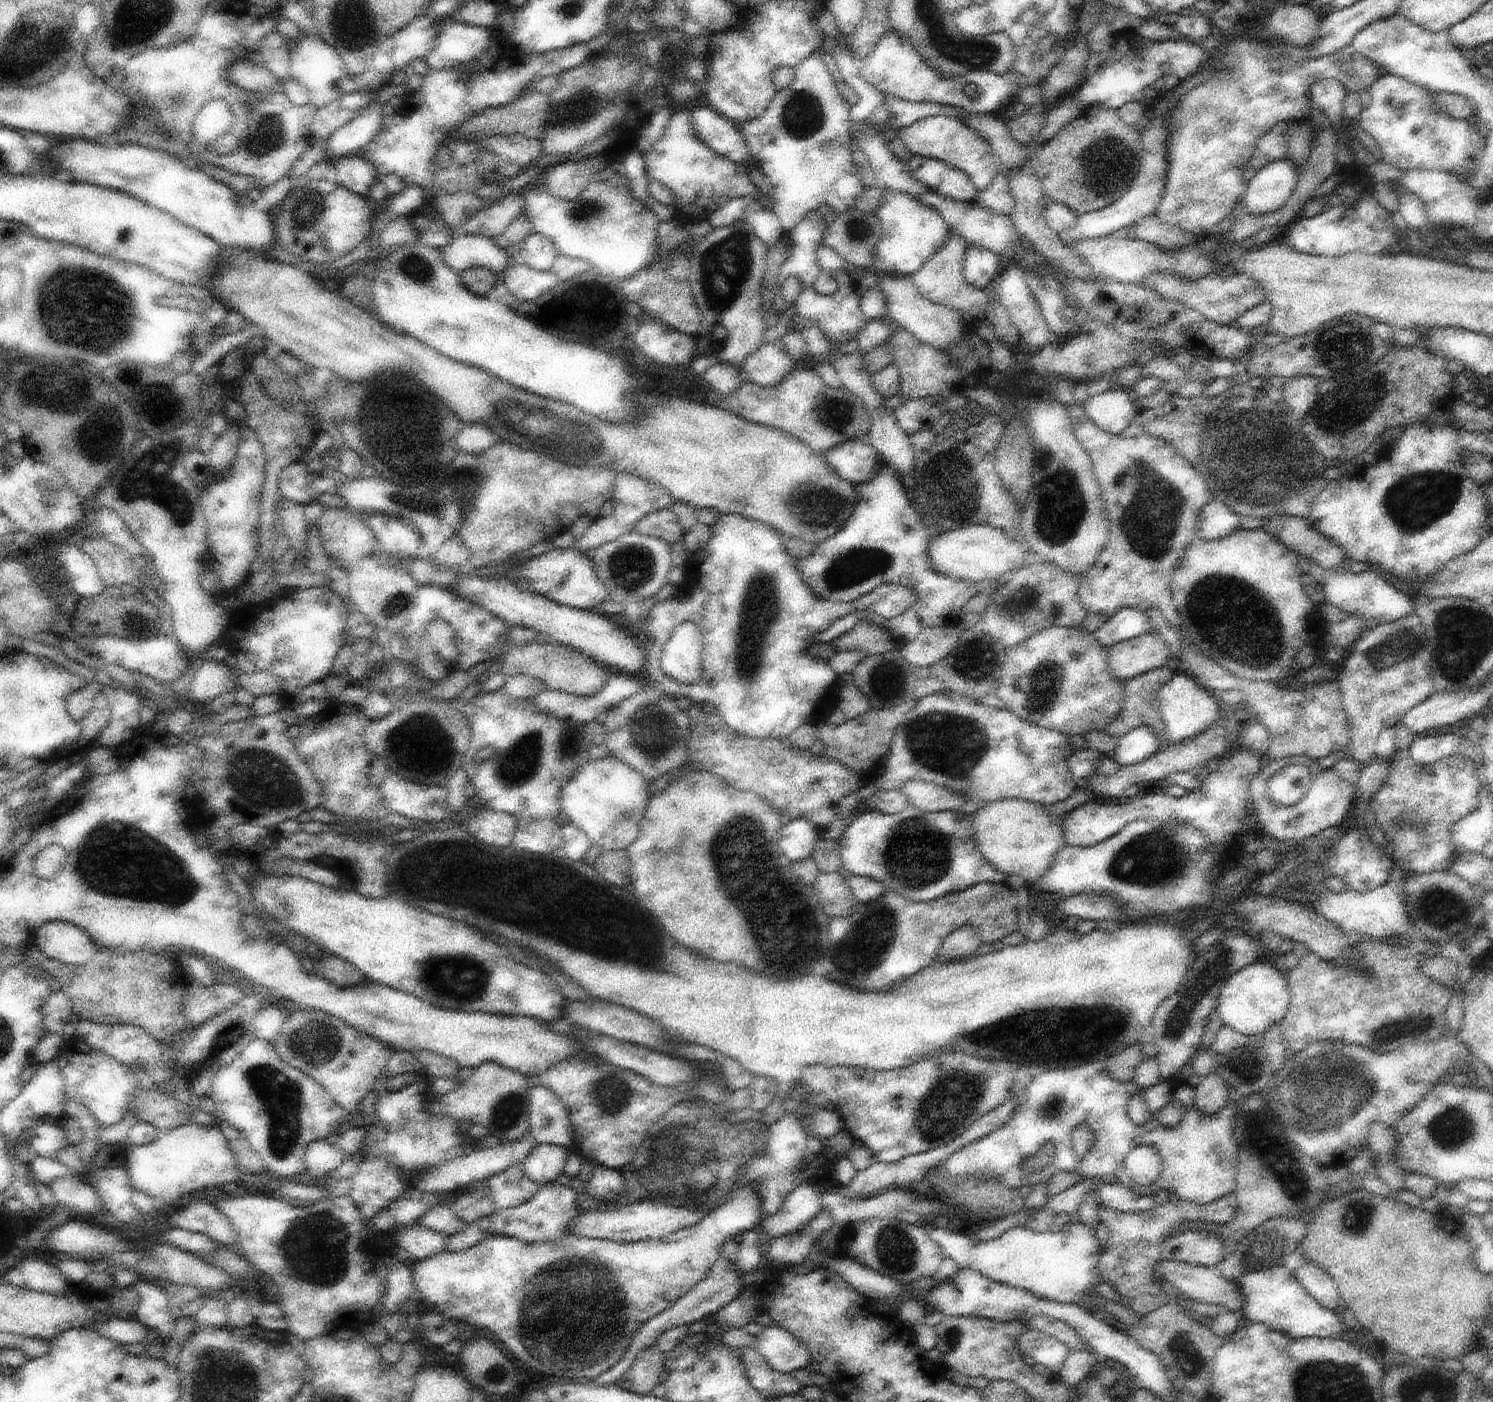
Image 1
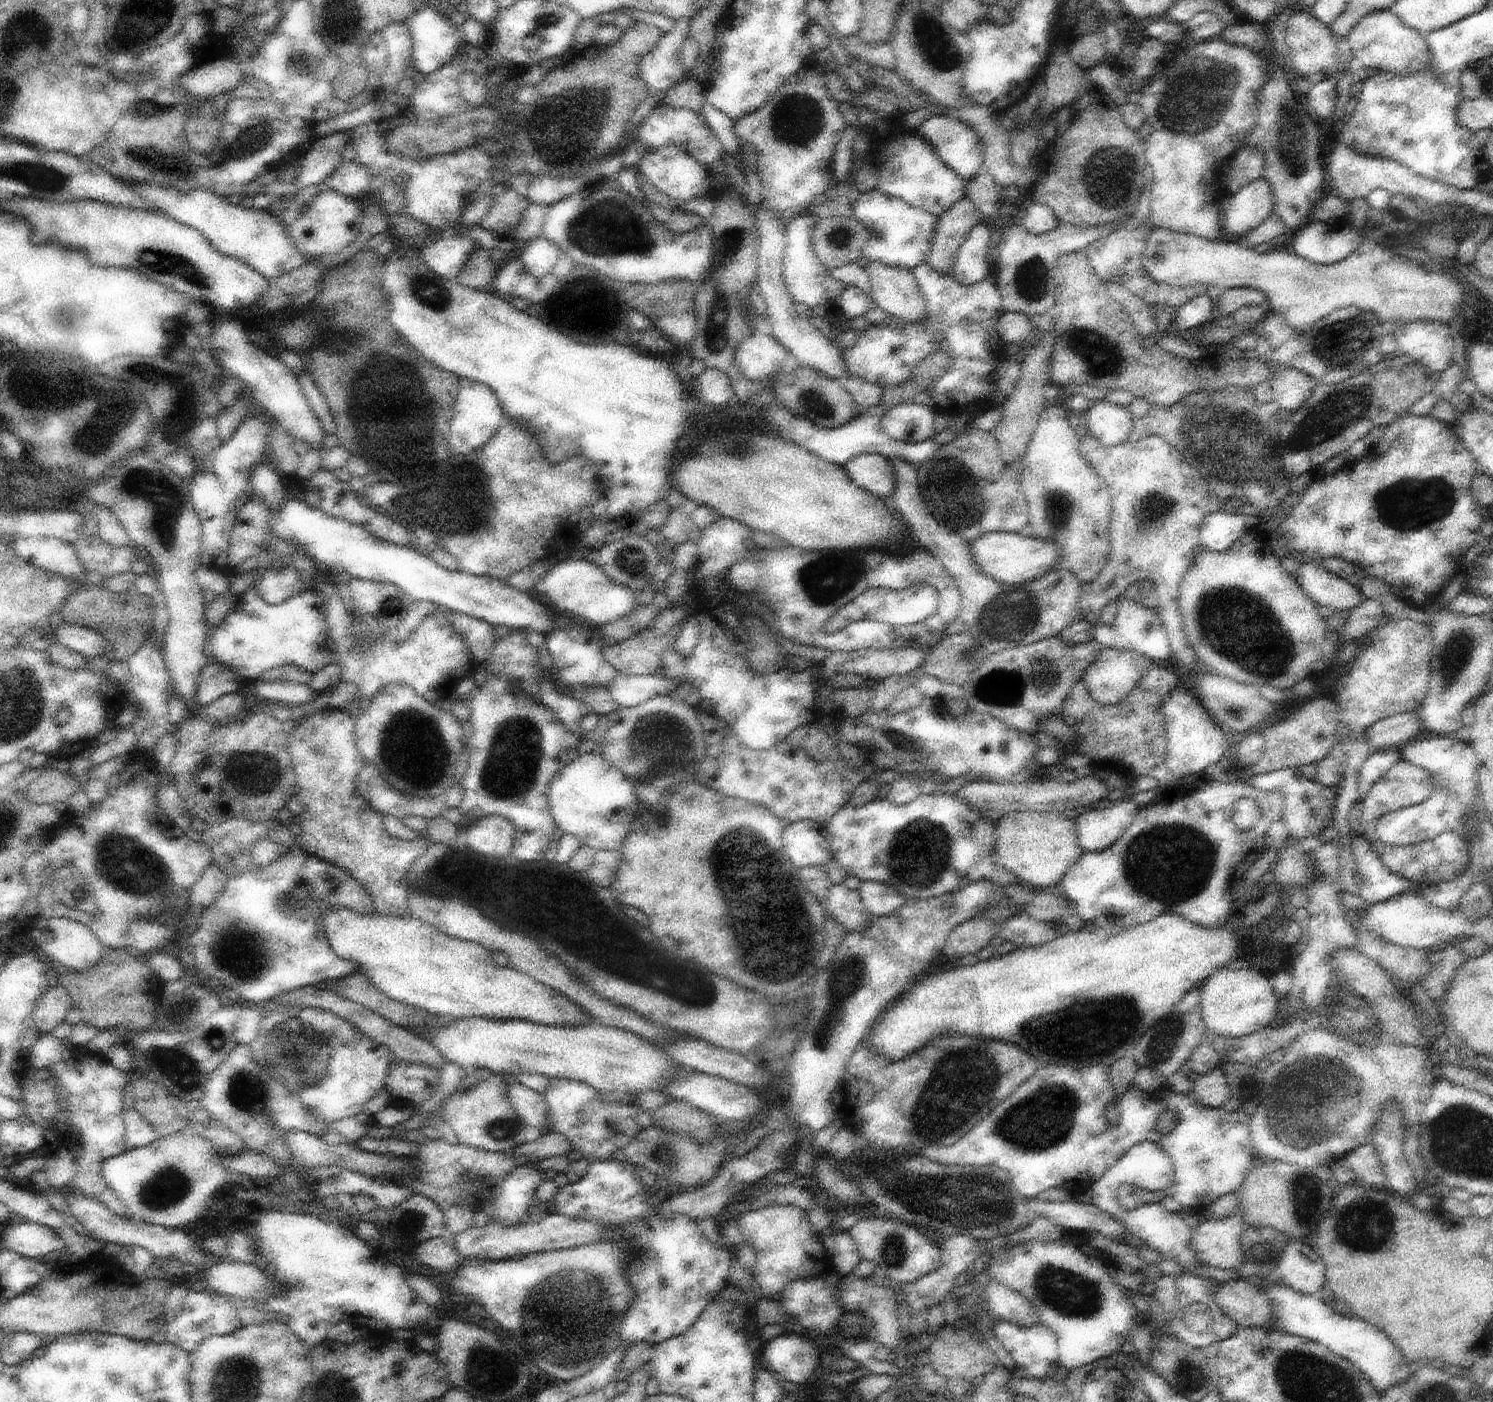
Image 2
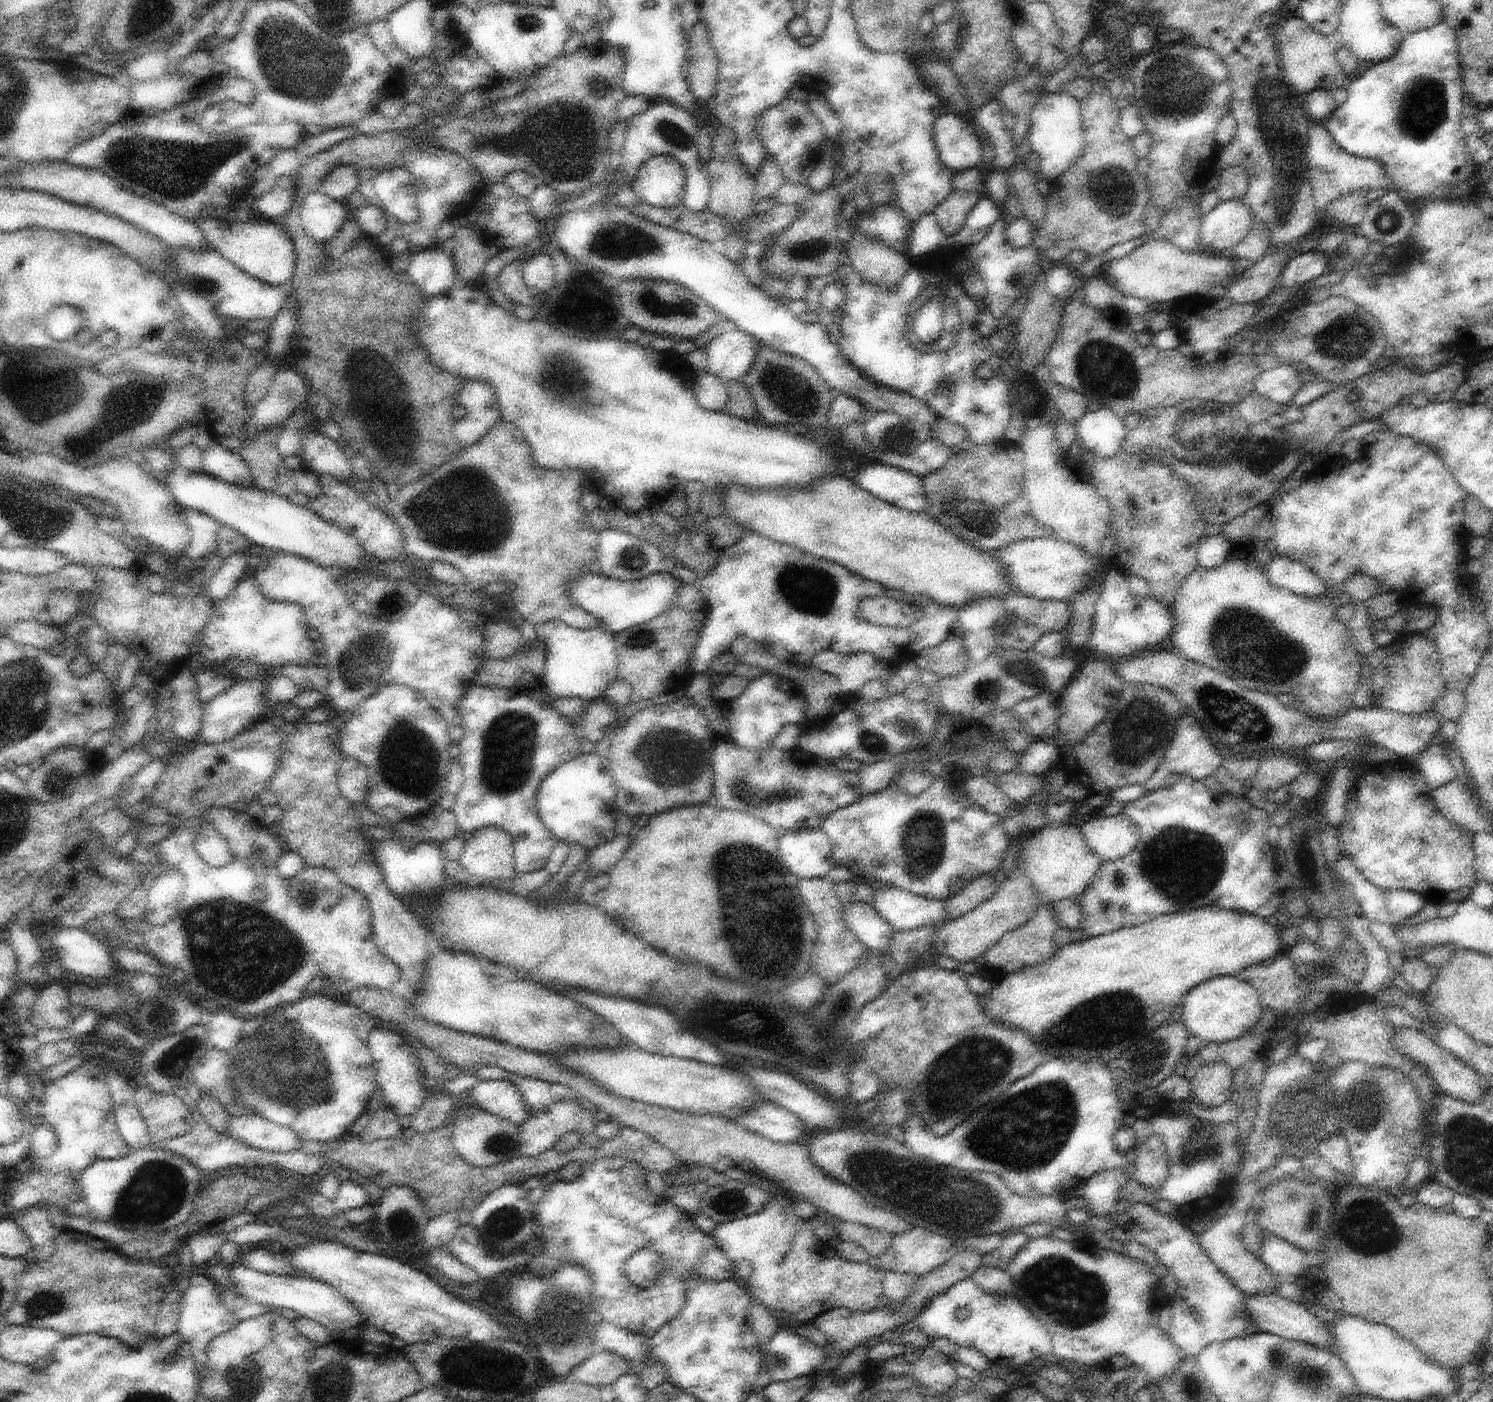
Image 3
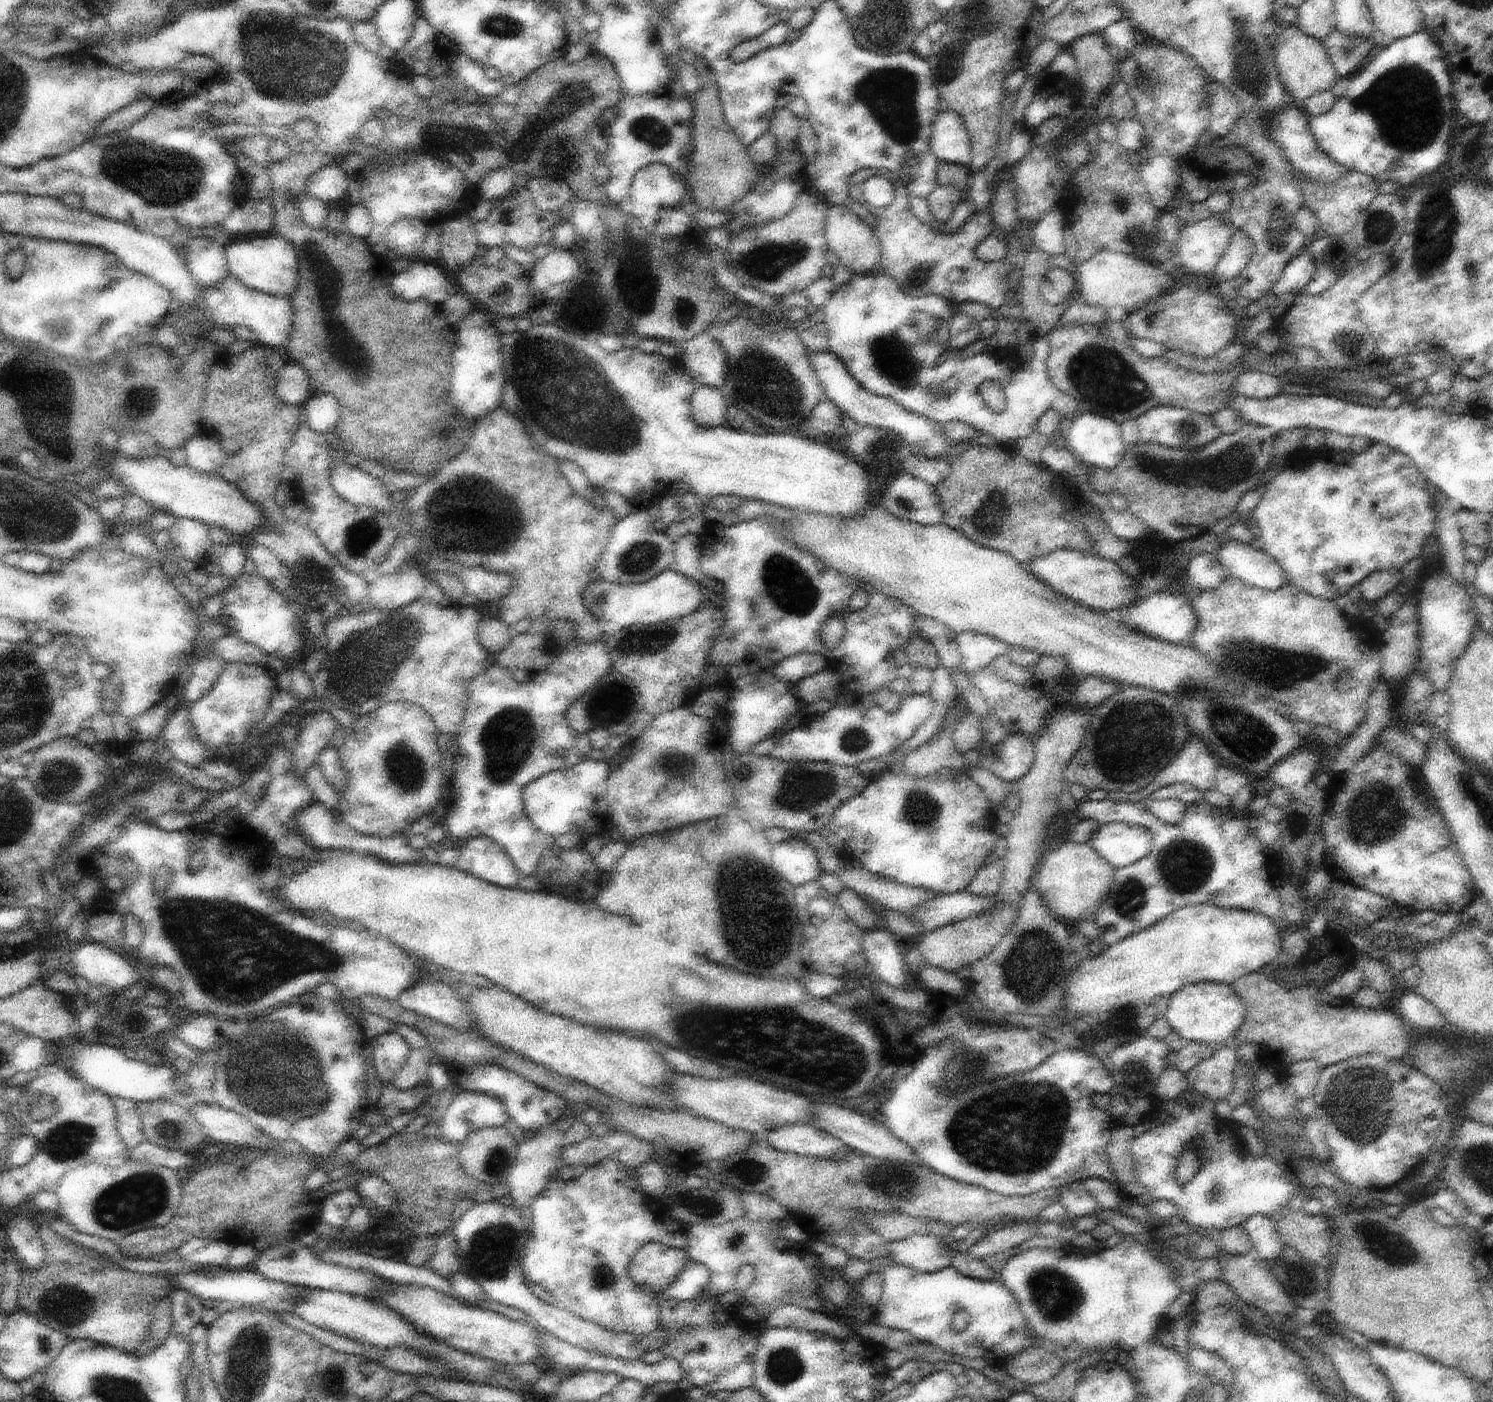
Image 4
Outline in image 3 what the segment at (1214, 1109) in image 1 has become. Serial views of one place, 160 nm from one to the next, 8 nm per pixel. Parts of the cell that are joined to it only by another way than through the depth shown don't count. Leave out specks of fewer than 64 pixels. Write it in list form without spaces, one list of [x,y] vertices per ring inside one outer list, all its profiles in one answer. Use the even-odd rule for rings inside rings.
[[[1228,1063],[1202,1065],[1191,1080],[1193,1096],[1204,1106],[1220,1106],[1233,1094],[1233,1068]]]

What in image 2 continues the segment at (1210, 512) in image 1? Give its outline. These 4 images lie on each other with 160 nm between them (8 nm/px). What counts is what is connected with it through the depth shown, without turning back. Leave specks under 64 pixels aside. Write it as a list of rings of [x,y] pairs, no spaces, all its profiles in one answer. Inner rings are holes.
[[[1220,508],[1209,514],[1201,524],[1202,546],[1208,550],[1224,552],[1259,522],[1257,516],[1227,513]]]

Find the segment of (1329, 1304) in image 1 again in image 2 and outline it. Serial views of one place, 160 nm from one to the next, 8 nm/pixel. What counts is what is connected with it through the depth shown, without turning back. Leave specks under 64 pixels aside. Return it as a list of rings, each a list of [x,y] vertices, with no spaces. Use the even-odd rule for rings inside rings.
[[[1290,1241],[1269,1277],[1307,1295],[1320,1296],[1322,1288],[1327,1289],[1325,1266],[1312,1243]]]

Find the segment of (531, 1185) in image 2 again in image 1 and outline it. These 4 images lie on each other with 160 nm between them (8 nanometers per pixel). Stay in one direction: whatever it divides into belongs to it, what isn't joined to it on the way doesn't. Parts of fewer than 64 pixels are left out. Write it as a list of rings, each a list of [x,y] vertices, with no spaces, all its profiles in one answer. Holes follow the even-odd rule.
[[[537,1144],[528,1158],[525,1158],[523,1171],[528,1178],[542,1185],[556,1181],[556,1178],[564,1173],[570,1153],[571,1149],[565,1146]]]

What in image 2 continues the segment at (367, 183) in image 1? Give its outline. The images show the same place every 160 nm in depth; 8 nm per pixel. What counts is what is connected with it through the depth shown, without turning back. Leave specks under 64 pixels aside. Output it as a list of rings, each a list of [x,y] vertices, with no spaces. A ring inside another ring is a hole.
[[[342,161],[329,176],[328,184],[344,196],[355,199],[370,188],[373,176],[362,164],[353,161]]]

